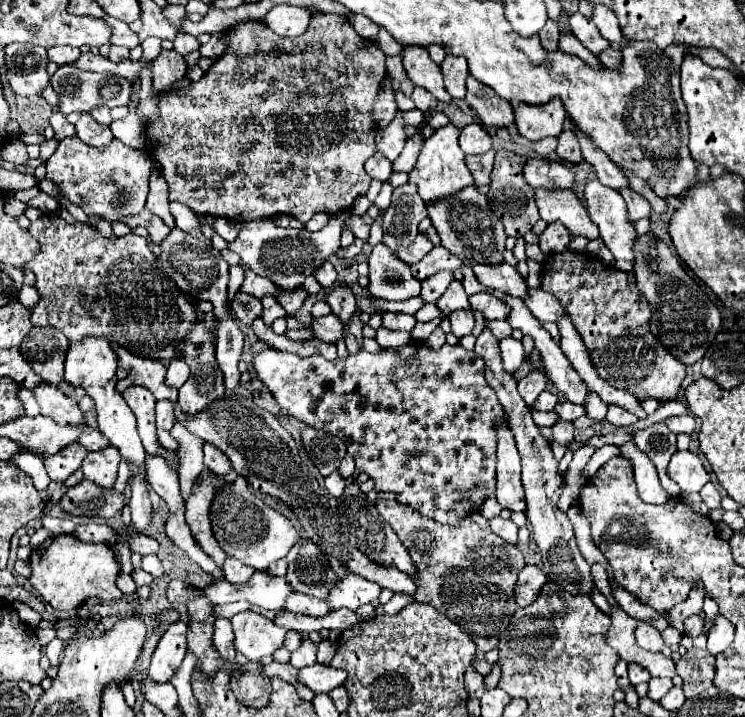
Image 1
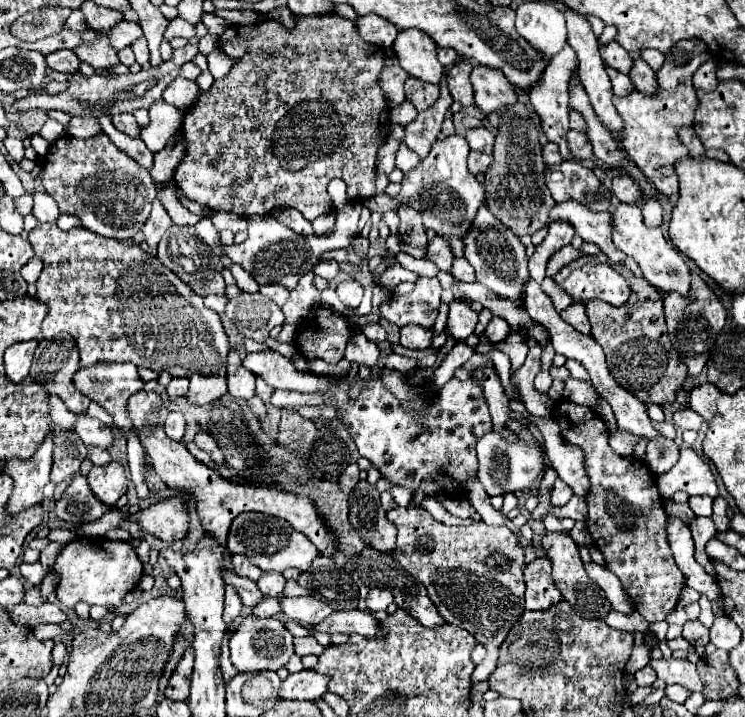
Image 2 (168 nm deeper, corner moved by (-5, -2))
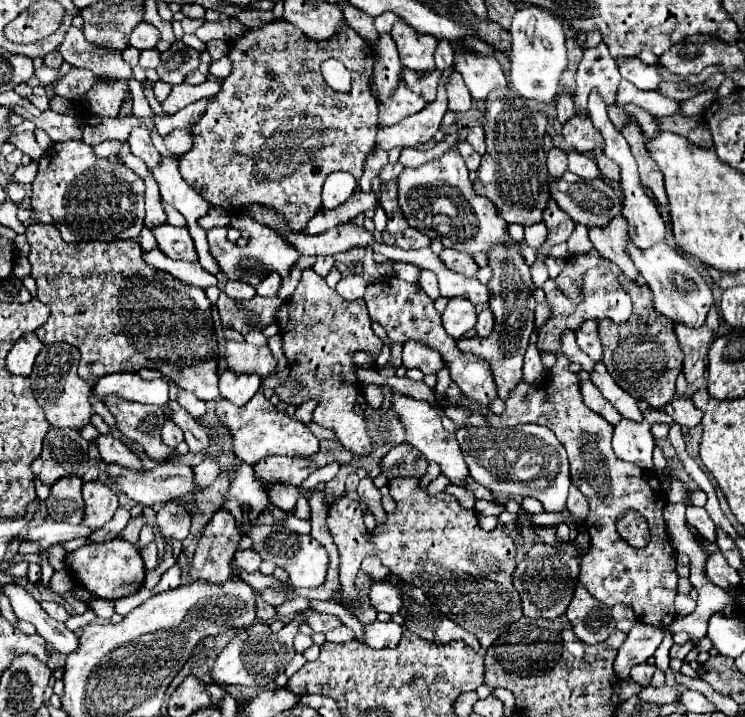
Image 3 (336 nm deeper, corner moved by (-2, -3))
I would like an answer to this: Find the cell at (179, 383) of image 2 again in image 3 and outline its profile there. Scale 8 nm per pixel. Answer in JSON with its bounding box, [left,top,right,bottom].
[179,390,205,420]

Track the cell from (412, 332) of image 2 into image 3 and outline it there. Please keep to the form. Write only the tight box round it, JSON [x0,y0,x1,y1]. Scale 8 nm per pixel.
[403,340,445,374]

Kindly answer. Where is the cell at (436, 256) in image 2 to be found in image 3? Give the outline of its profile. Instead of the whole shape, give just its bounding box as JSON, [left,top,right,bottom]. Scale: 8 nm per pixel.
[439,248,479,278]

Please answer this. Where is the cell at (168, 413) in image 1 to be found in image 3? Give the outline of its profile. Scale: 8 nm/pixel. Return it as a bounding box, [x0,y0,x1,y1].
[161,420,183,448]

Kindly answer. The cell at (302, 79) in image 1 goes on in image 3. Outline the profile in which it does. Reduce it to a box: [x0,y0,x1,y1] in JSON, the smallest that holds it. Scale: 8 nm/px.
[179,20,379,232]

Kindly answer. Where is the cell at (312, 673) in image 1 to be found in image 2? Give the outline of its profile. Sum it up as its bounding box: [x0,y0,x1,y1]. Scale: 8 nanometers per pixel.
[280,671,330,699]

